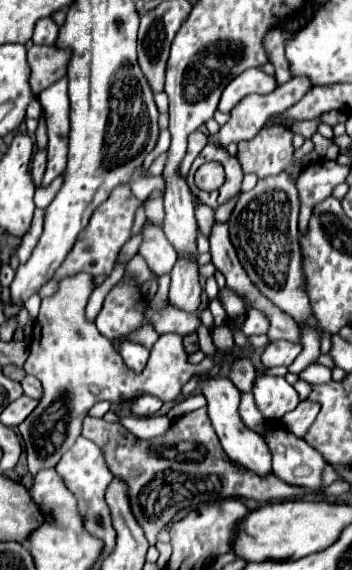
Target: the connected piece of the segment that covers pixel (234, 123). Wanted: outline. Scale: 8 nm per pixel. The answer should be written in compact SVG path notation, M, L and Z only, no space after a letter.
M299 77L299 79L291 79L291 81L283 83L283 85L279 85L275 91L271 91L271 93L267 93L267 95L249 95L249 97L241 99L241 101L233 107L231 119L229 119L225 125L221 125L215 135L209 135L207 141L209 141L209 143L215 141L217 145L227 147L229 143L241 143L241 141L253 139L253 137L257 135L257 131L265 125L265 121L267 121L271 115L283 113L285 109L289 109L291 105L295 105L295 103L307 93L307 89L311 89L309 79L301 79L301 77Z

